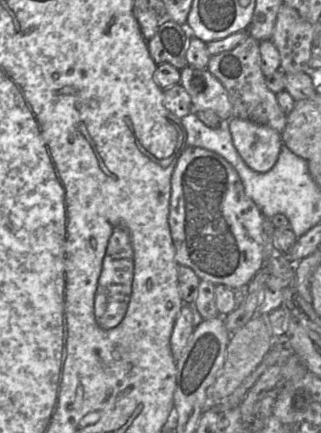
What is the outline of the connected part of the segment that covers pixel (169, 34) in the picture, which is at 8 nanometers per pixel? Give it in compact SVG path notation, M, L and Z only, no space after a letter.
M162 18L155 35L147 41L147 48L157 65L168 63L182 70L187 66L186 52L190 38L181 25Z

